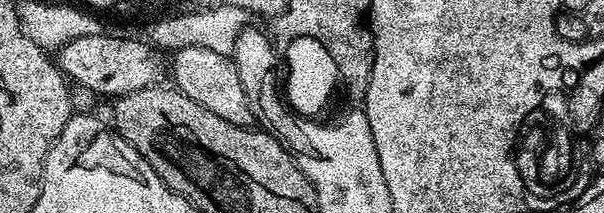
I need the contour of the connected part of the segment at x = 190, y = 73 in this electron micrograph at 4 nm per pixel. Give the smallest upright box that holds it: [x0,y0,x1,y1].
[173,46,256,128]

